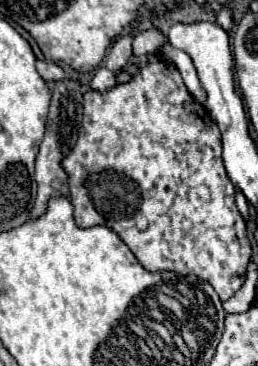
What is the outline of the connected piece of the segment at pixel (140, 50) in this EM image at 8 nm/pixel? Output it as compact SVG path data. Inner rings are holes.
M158 28L144 30L144 32L138 34L136 40L134 40L134 56L156 54L164 44L166 44L166 38L164 38L162 30L158 30Z

